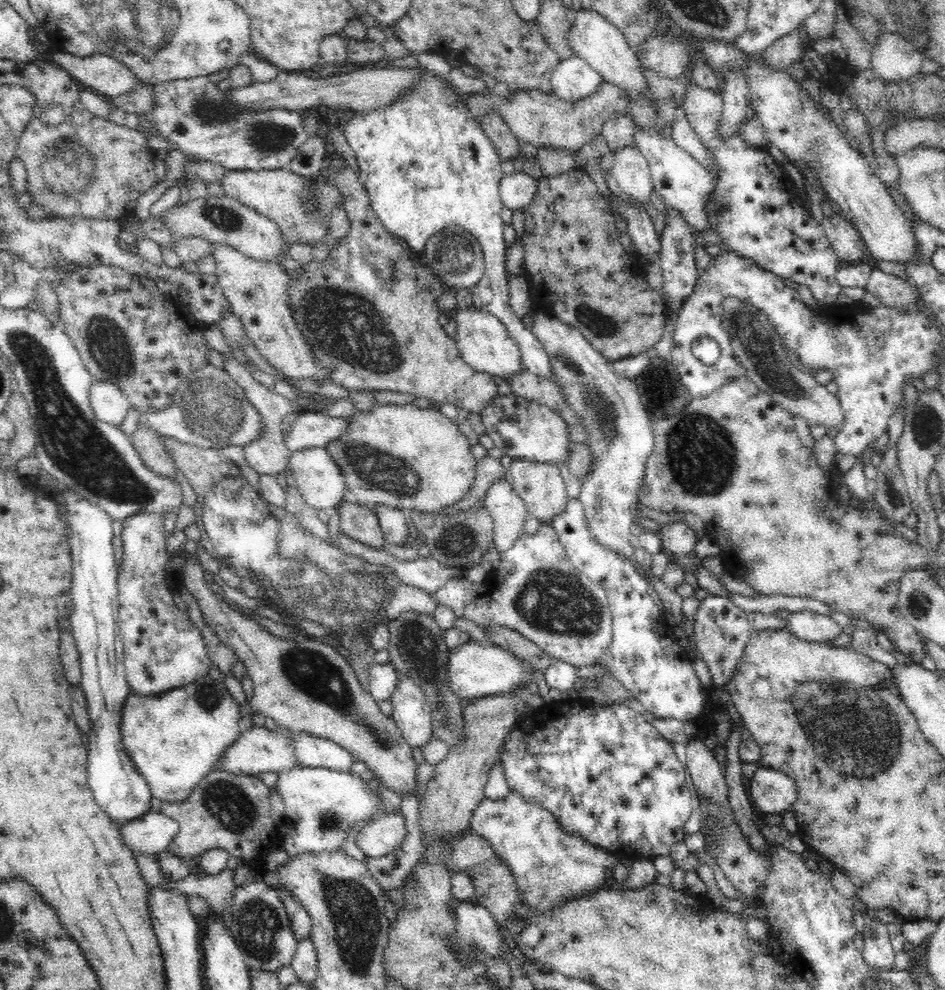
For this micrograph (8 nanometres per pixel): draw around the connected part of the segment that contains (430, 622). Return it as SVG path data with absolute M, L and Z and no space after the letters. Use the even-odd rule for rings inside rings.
M409 610L397 619L387 619L391 637L387 646L391 664L397 672L407 674L425 693L431 704L431 723L433 736L442 740L448 748L456 746L464 738L464 717L462 717L461 698L456 697L448 681L448 662L450 648L444 643L443 630L434 619L421 612Z

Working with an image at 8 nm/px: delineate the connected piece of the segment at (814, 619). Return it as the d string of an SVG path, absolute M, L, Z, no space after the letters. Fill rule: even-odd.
M810 611L794 612L786 619L786 621L787 626L784 627L784 629L788 629L788 631L793 635L796 635L796 637L808 642L828 643L830 640L834 640L836 636L844 634L844 627L834 621L830 615L824 616Z

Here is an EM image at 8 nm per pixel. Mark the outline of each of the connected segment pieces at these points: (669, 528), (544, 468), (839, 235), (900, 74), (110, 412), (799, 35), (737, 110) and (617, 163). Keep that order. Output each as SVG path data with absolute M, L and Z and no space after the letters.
M682 520L662 525L662 552L669 556L692 554L699 539L700 536L694 530L690 530Z
M515 459L507 468L505 479L524 501L527 513L536 517L541 524L551 525L560 514L568 513L567 502L570 499L566 495L566 484L557 466L549 465L547 462L537 464L536 462Z
M834 212L830 217L824 216L819 226L824 229L841 264L862 260L865 242L852 222L839 212Z
M883 33L871 51L869 67L874 77L886 85L907 84L921 73L926 60L896 33Z
M94 381L91 386L89 398L92 411L100 421L106 421L114 426L122 424L130 401L123 390L116 383L110 381Z
M800 23L793 27L789 34L776 39L776 42L763 52L763 58L771 64L772 68L787 69L794 62L802 61L803 48L801 47L807 39L809 39L808 32L804 24Z
M729 73L722 83L724 104L722 106L722 122L718 125L717 134L730 138L747 122L748 90L746 81L740 73Z
M636 144L620 147L612 153L612 177L616 179L622 192L632 198L632 202L637 201L646 208L654 189L647 158Z

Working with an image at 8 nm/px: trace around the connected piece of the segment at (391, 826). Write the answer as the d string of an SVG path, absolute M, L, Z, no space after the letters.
M398 811L380 814L368 826L361 827L355 842L366 857L380 858L400 848L406 840L406 834L406 816Z

